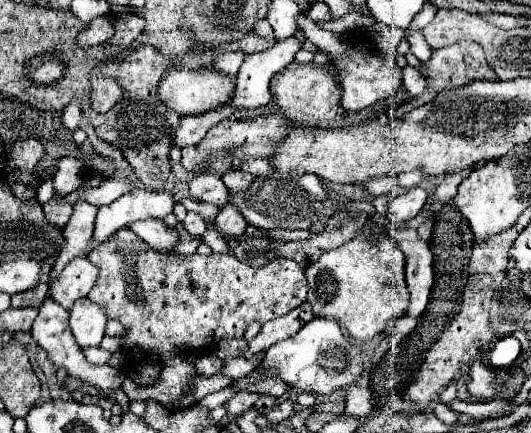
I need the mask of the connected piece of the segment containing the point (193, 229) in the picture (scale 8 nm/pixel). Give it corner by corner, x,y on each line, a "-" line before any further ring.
187,212
183,224
185,224
185,230
189,230
193,236
203,236
203,232
207,228
205,220
199,214
195,214
195,212

